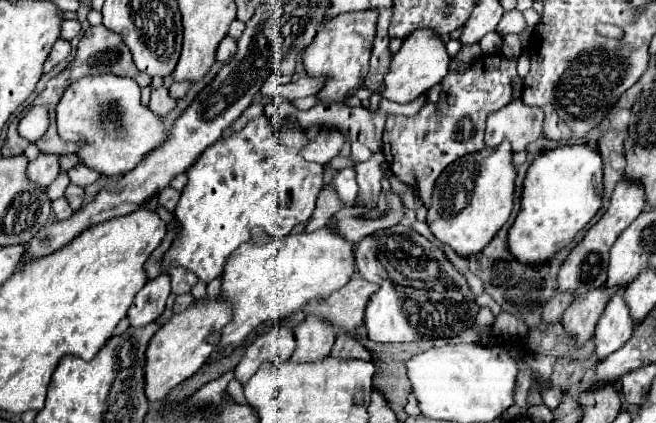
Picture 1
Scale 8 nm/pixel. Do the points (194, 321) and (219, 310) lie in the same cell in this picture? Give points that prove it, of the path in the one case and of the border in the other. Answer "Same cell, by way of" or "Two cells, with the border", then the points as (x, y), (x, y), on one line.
Same cell, by way of (207, 314)

